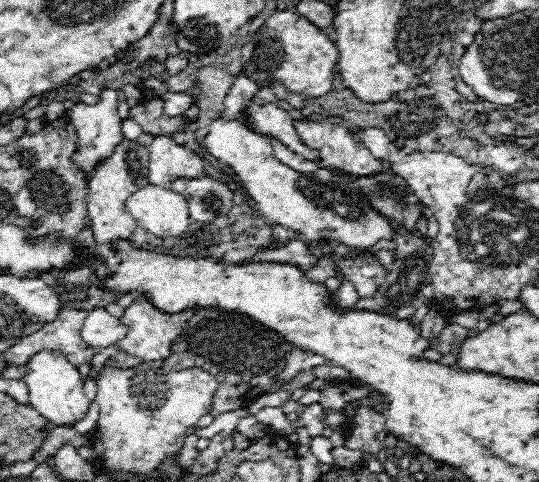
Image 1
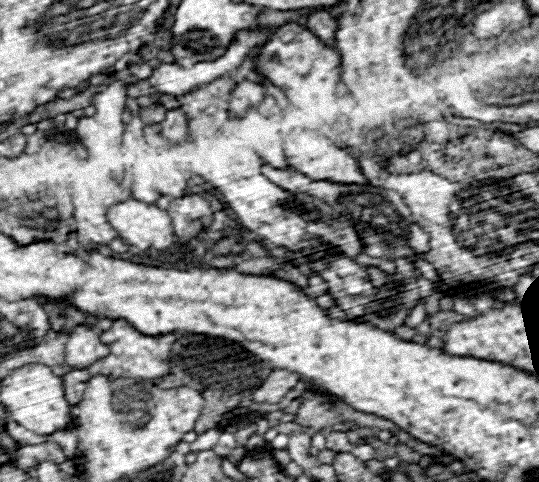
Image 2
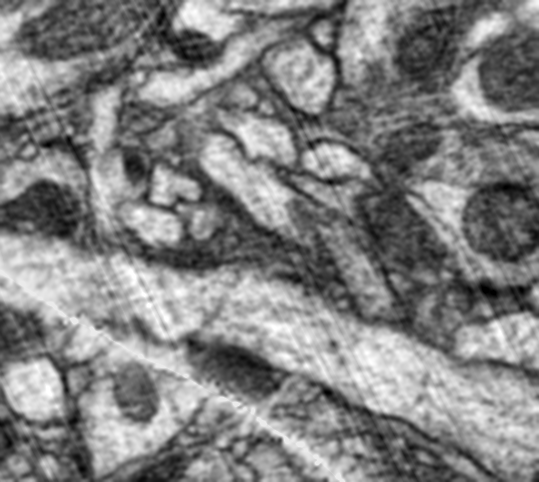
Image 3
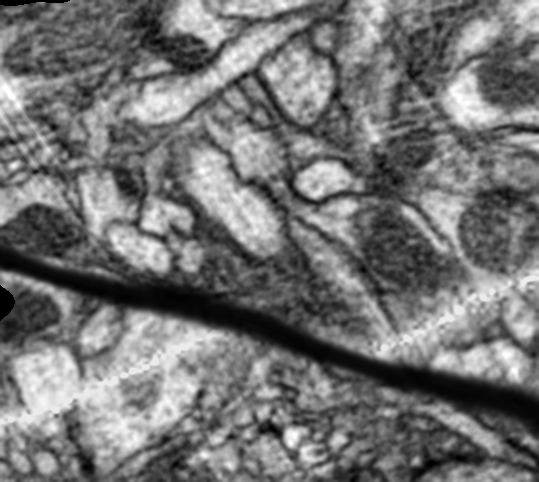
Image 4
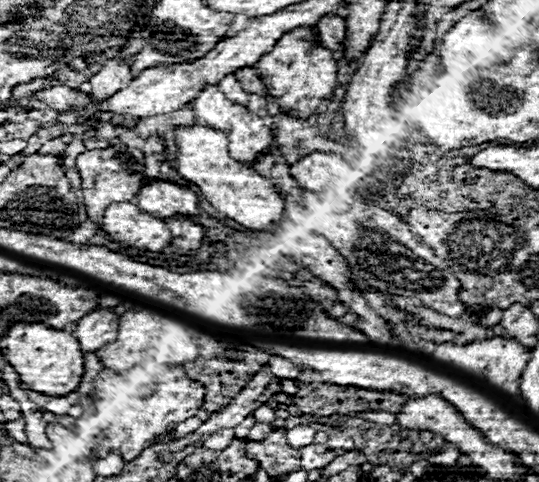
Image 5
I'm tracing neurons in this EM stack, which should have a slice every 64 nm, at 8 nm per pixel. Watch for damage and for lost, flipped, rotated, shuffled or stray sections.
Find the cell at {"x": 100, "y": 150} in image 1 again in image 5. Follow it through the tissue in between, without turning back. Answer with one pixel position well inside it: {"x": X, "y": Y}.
{"x": 112, "y": 78}

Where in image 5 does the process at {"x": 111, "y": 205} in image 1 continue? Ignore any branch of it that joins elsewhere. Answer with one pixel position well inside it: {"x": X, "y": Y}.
{"x": 115, "y": 175}

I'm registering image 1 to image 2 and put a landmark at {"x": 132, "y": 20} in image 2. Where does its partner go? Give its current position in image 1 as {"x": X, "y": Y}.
{"x": 129, "y": 8}

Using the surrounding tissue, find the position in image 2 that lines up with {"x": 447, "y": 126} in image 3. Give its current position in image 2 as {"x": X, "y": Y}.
{"x": 430, "y": 121}

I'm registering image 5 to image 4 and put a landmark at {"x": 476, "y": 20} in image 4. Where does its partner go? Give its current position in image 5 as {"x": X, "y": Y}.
{"x": 474, "y": 18}

